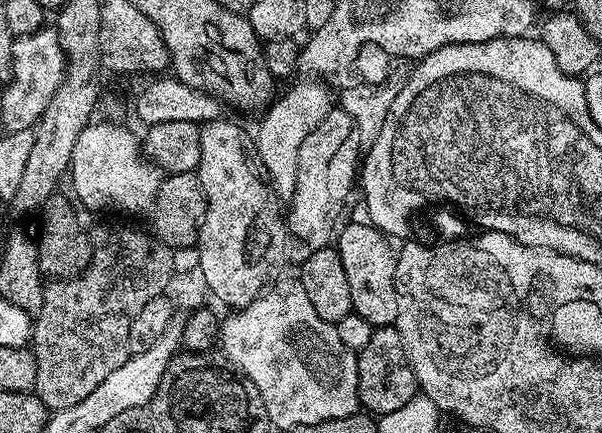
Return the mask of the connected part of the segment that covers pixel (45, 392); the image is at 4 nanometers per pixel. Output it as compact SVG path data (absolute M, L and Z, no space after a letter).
M107 225L100 230L97 237L97 257L94 258L91 274L86 274L85 278L79 278L76 282L67 283L66 286L53 286L50 281L45 283L44 304L38 309L37 315L32 322L32 349L36 360L36 384L34 385L33 393L38 395L38 399L46 405L47 410L53 412L64 408L72 408L72 404L80 404L80 400L84 400L84 396L89 396L99 384L104 384L104 379L114 369L120 368L126 363L126 359L131 355L128 348L128 328L132 328L132 320L136 316L136 312L140 312L140 308L144 308L144 304L148 304L148 300L163 297L170 289L170 281L173 275L174 251L165 246L163 242L158 241L153 233L146 231L145 234L142 230L129 230L126 226L108 227Z

